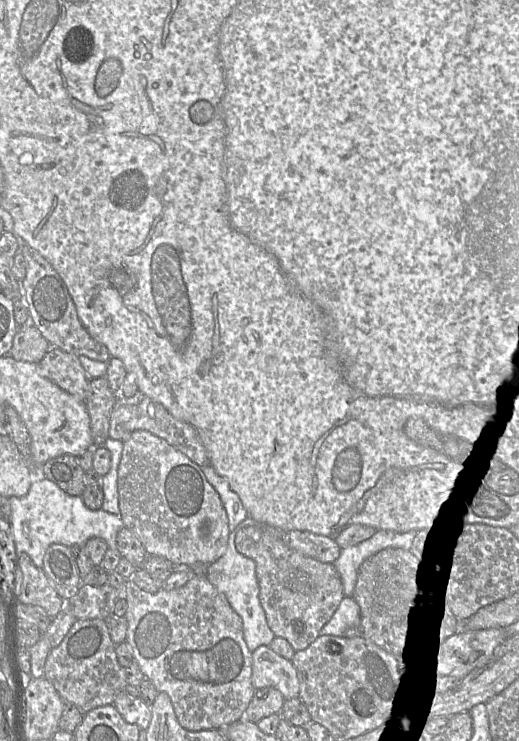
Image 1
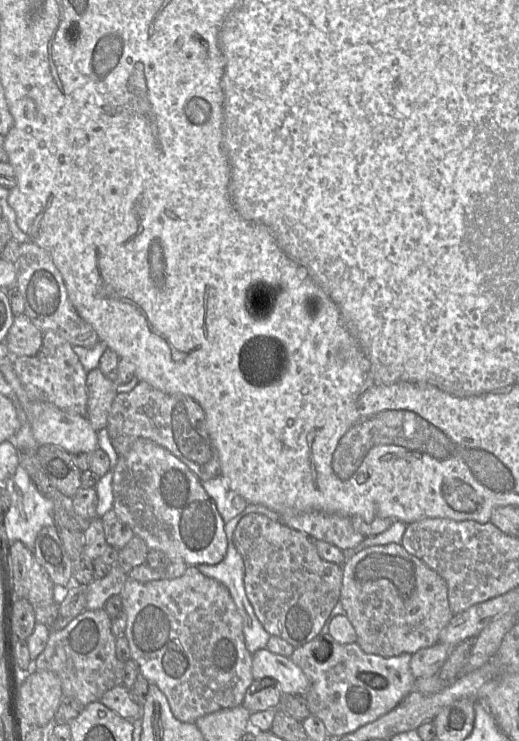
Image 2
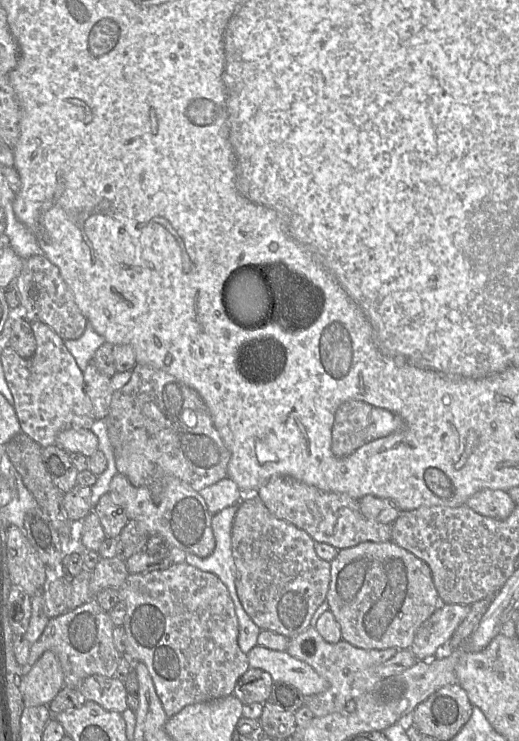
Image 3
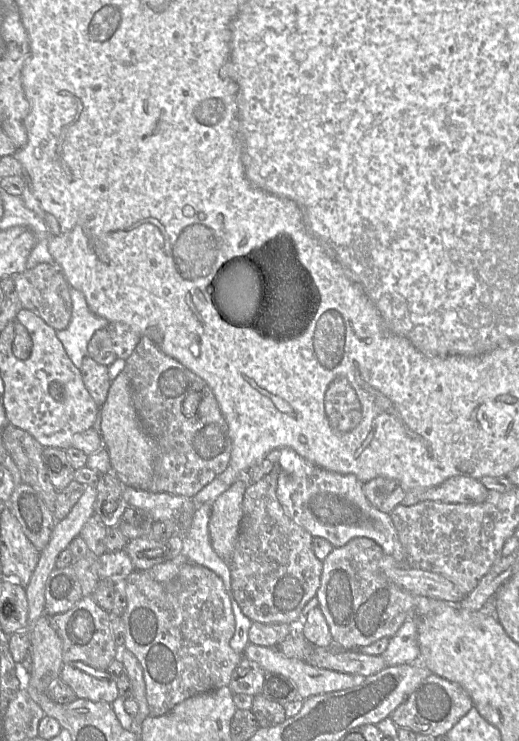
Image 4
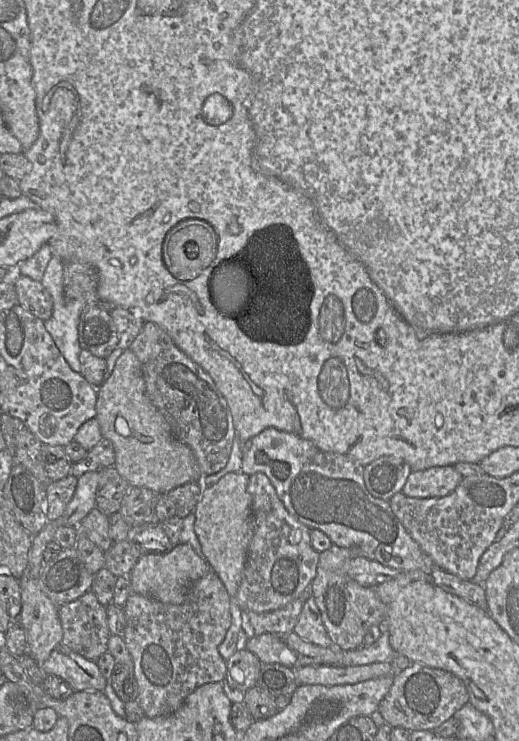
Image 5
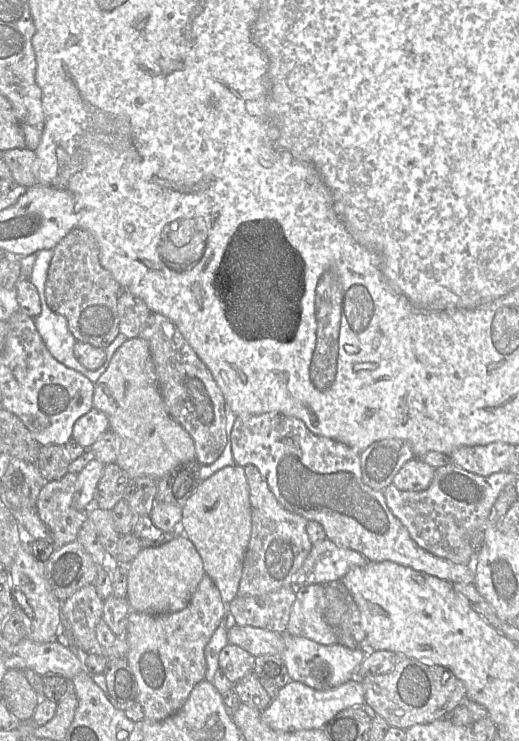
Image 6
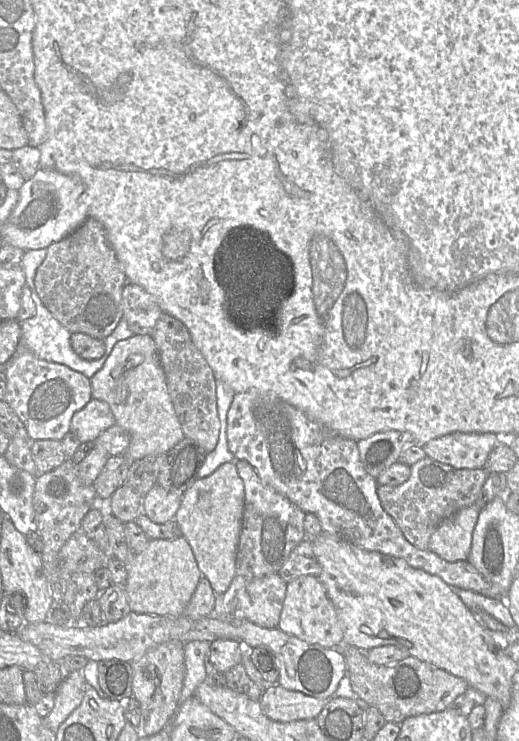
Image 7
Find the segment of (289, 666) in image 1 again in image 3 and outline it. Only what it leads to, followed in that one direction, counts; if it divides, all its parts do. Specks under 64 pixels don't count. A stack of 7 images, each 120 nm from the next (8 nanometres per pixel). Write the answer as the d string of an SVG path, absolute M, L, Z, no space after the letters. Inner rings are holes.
M257 645L249 651L247 657L250 668L268 672L274 682L296 687L304 697L322 693L329 688L329 682L325 678L287 651L275 651Z

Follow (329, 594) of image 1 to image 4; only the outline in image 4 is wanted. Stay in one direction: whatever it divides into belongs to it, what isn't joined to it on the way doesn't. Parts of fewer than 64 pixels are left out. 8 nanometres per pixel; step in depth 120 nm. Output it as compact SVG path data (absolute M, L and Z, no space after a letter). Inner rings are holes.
M266 475L255 483L248 483L243 499L243 517L234 553L230 561L234 599L253 622L292 624L320 586L323 562L314 554L313 536L296 524L284 511L276 496L276 479Z

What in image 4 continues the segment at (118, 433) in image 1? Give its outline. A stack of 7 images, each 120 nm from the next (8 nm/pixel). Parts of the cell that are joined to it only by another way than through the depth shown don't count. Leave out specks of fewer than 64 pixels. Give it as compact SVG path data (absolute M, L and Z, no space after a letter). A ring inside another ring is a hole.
M145 336L140 338L133 353L126 360L124 371L130 381L131 399L141 425L156 445L152 481L148 491L193 498L230 465L232 439L213 391L204 379L176 359L166 355ZM191 393L198 393L200 400L195 415L188 417L182 412L182 404Z

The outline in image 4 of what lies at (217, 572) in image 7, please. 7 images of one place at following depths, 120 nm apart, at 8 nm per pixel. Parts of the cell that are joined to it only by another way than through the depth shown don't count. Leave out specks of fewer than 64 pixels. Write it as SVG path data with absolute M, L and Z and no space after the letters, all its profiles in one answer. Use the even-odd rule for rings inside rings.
M238 479L211 504L208 524L211 545L229 567L239 535L247 486L245 479Z

